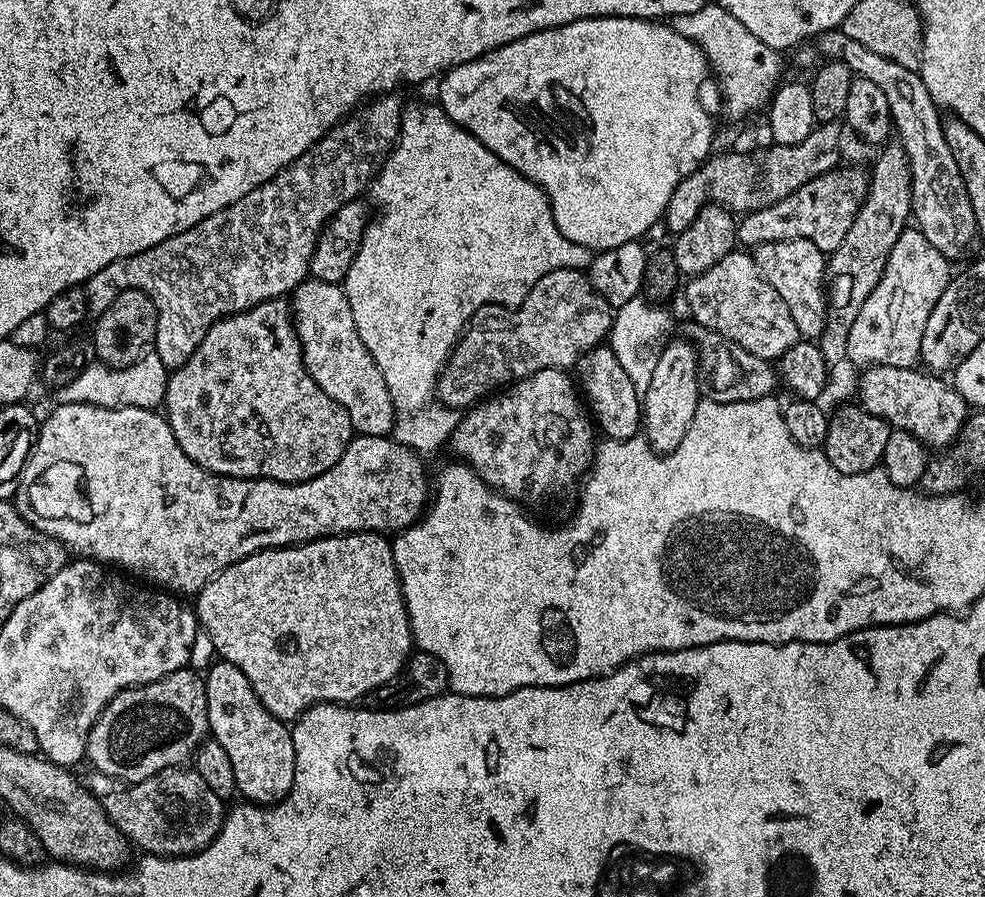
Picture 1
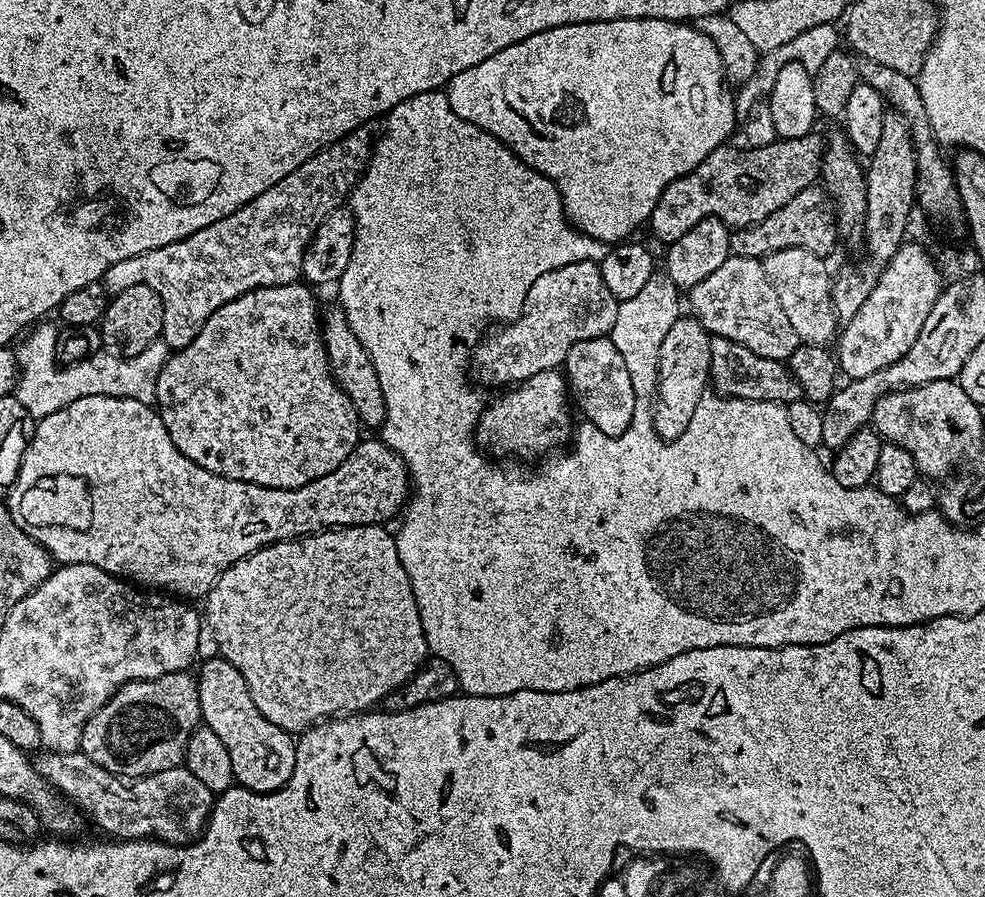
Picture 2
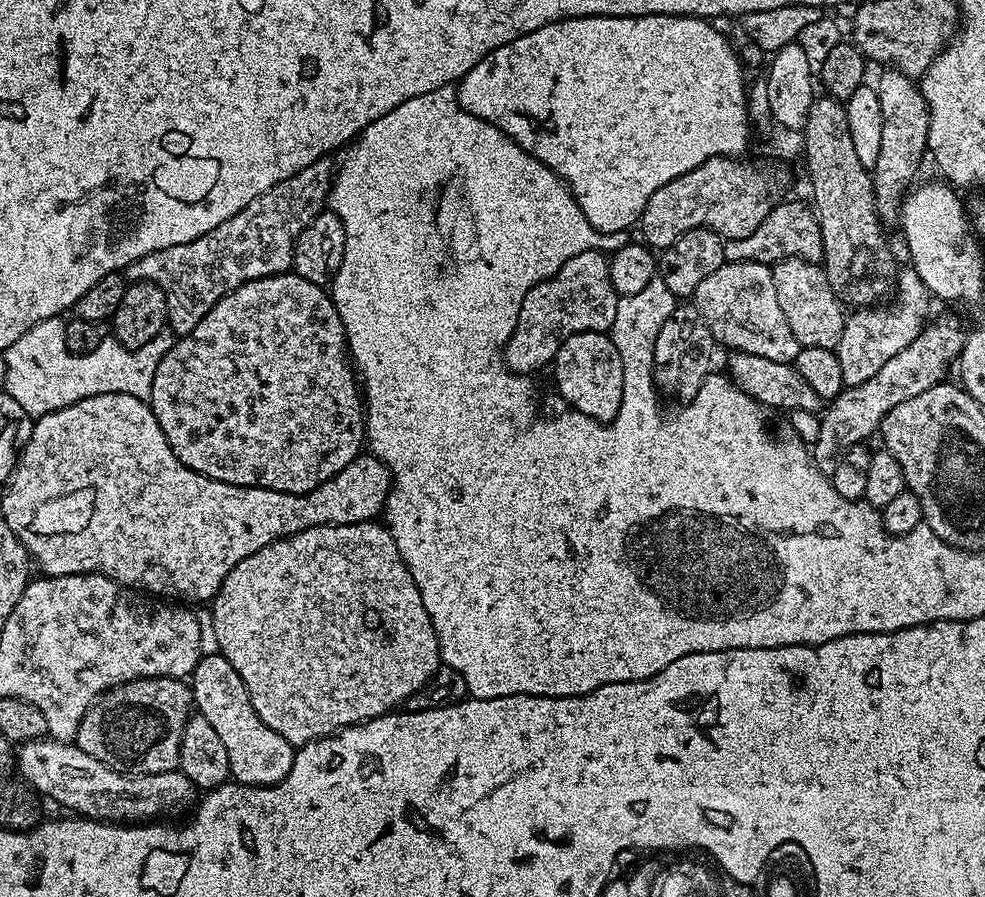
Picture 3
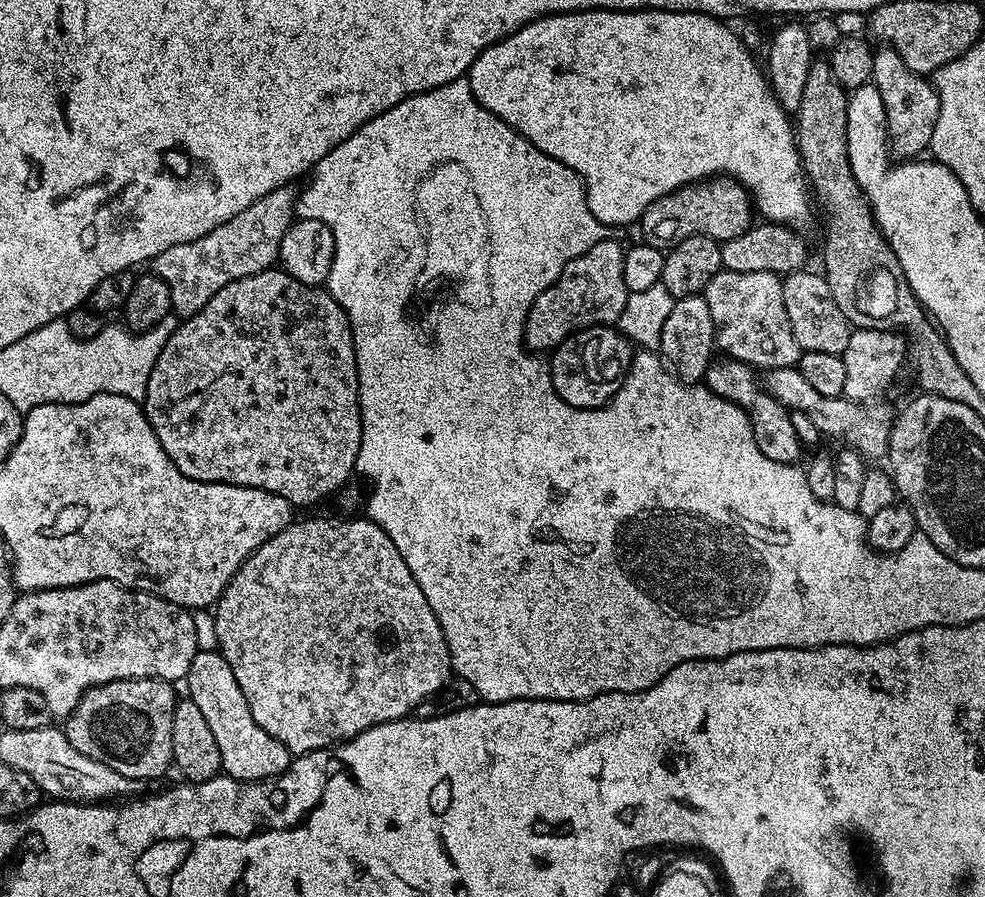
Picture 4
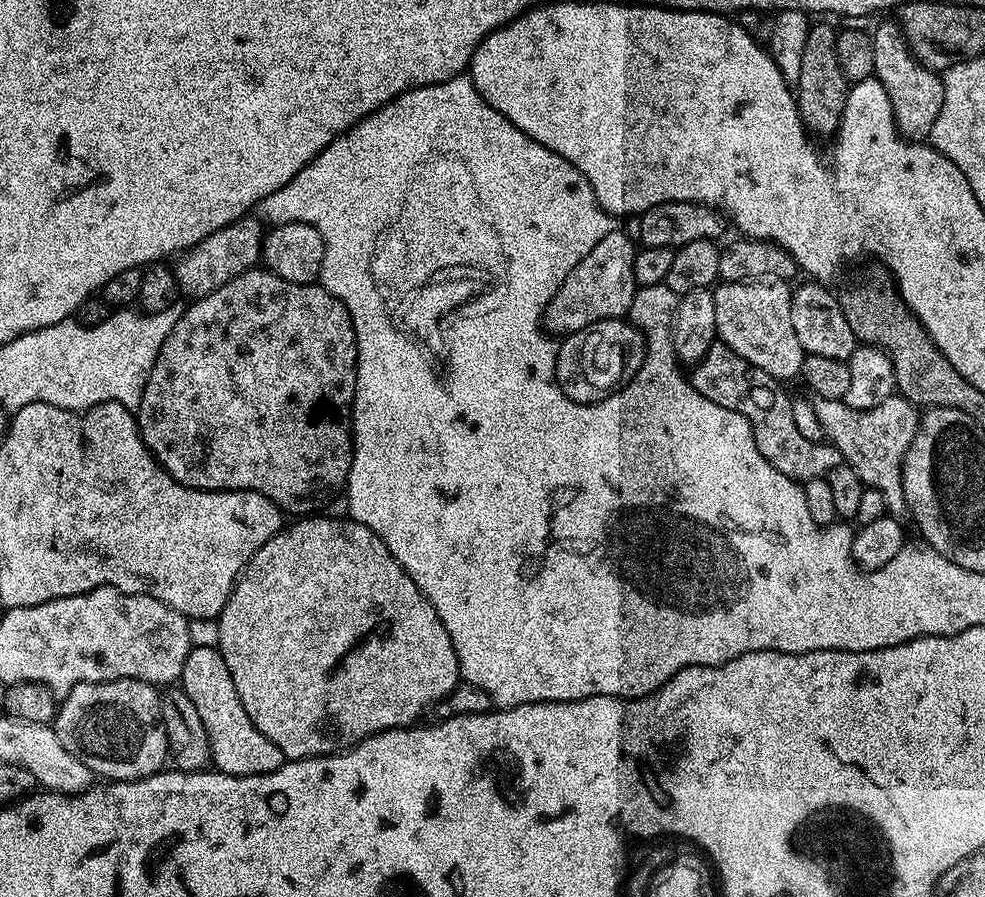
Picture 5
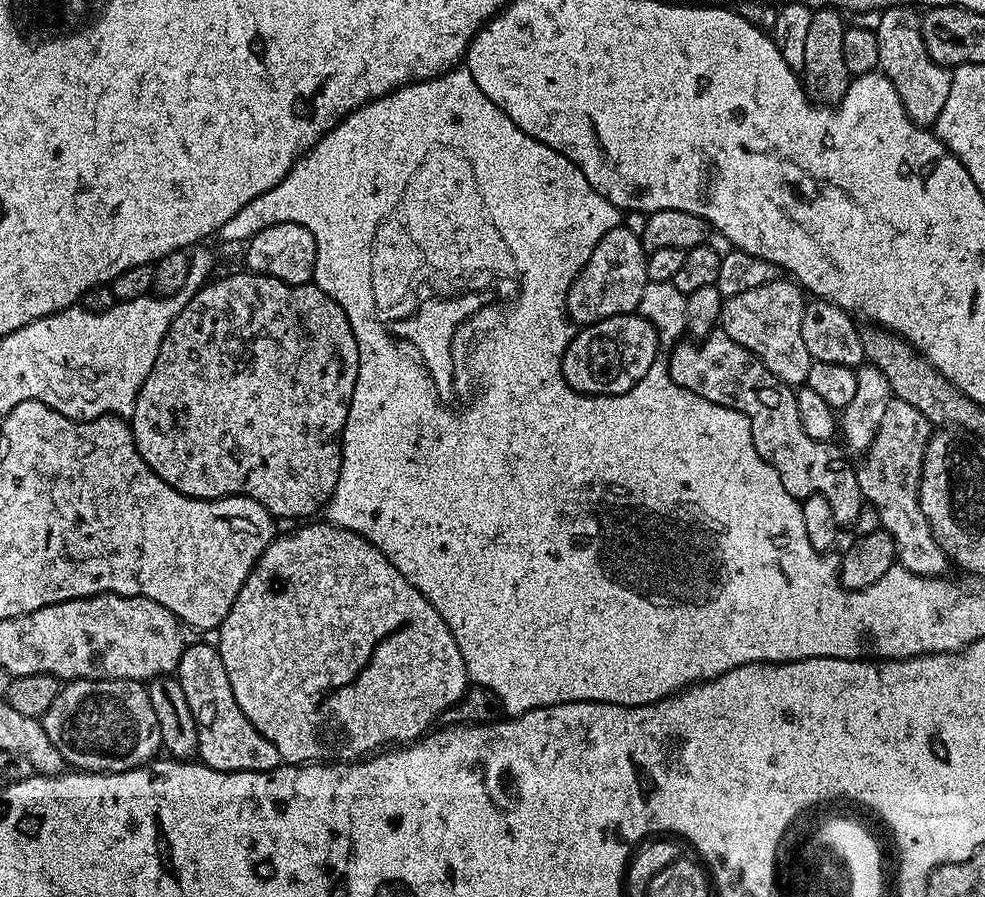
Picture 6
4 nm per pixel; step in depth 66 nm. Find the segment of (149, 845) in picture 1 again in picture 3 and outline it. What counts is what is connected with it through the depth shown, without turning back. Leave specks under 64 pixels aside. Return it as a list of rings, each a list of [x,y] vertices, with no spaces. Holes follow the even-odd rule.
[[[45,738],[42,740],[31,740],[19,745],[14,756],[14,764],[22,777],[23,783],[36,791],[41,797],[53,800],[64,808],[69,808],[69,813],[80,818],[89,820],[103,820],[105,822],[152,822],[157,818],[176,818],[183,808],[191,809],[198,800],[198,790],[186,778],[186,774],[180,771],[163,772],[162,774],[142,774],[141,776],[130,776],[102,762],[98,758],[90,758],[86,750],[82,750],[75,742],[65,742]]]

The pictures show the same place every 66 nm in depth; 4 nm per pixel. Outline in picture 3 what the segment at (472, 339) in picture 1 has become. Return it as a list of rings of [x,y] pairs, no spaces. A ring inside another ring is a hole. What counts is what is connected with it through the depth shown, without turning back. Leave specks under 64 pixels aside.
[[[595,248],[576,250],[569,255],[568,261],[549,278],[536,284],[526,294],[522,302],[522,310],[518,314],[518,326],[514,326],[514,334],[510,334],[508,344],[504,348],[504,363],[512,372],[533,374],[539,368],[547,369],[556,359],[558,350],[566,338],[583,332],[607,333],[616,324],[616,311],[621,297],[616,295],[614,282],[610,282],[609,257]]]

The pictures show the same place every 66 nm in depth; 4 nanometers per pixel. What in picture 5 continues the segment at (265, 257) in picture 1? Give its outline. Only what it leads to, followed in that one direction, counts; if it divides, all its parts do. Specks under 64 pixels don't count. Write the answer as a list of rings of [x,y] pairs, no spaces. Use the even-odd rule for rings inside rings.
[[[241,218],[234,224],[227,224],[222,230],[210,234],[193,248],[187,249],[175,261],[174,271],[179,291],[188,298],[199,298],[218,290],[226,282],[233,280],[238,274],[249,272],[262,260],[265,229],[256,218]],[[253,219],[253,220],[252,220]],[[181,259],[181,260],[180,260]],[[180,260],[180,261],[179,261]]]

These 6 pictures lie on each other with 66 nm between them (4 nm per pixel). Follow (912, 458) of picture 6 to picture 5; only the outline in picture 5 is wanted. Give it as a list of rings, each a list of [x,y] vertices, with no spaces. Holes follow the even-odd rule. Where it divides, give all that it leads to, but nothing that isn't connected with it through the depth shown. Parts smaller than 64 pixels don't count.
[[[894,394],[886,398],[878,406],[874,406],[865,412],[854,410],[843,400],[812,400],[814,414],[818,414],[818,422],[822,422],[822,428],[827,443],[832,444],[848,459],[848,465],[856,471],[865,488],[873,488],[882,494],[885,509],[892,514],[903,513],[906,508],[904,501],[904,456],[910,450],[910,446],[916,437],[916,431],[920,429],[921,413],[917,405],[910,403],[905,396]]]

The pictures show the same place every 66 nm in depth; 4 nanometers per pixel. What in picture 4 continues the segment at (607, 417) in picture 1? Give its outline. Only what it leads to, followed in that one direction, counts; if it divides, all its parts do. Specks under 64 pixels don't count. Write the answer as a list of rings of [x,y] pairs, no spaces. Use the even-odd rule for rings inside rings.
[[[612,326],[584,328],[567,336],[550,356],[552,385],[558,398],[575,408],[604,407],[619,392],[633,355],[633,345]]]

